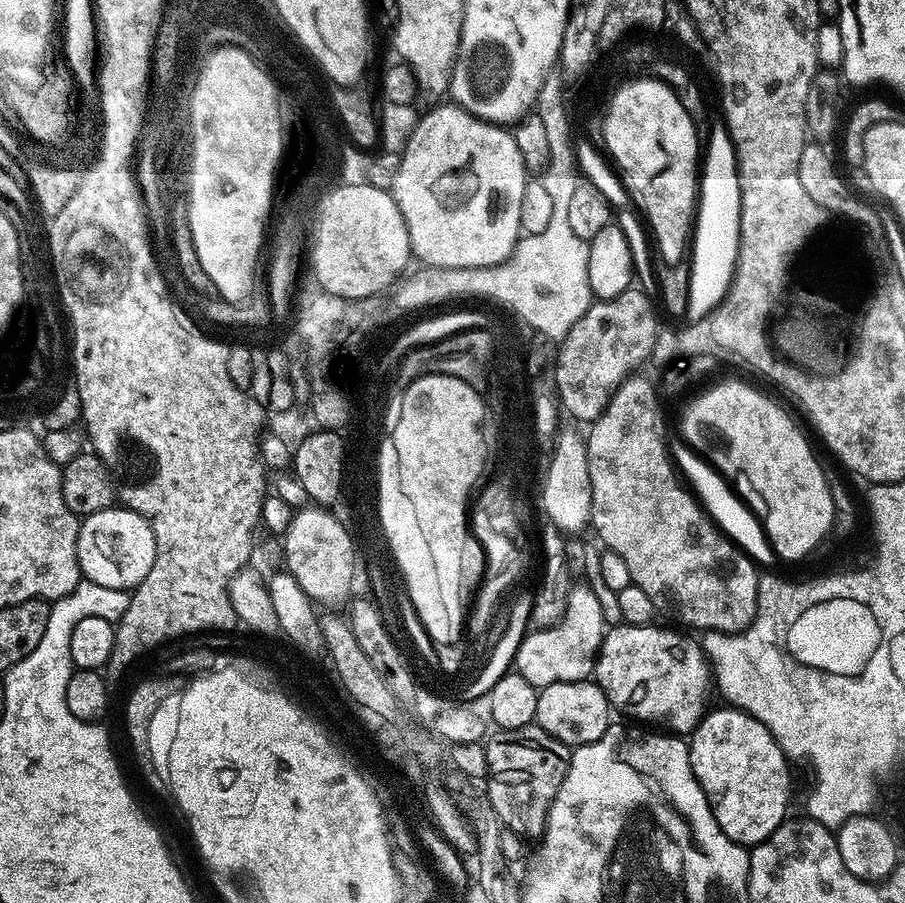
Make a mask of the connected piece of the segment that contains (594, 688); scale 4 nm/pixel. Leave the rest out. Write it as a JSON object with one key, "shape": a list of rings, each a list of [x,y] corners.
{"shape":[[[589,678],[574,682],[554,682],[539,689],[538,710],[534,724],[558,742],[568,745],[569,749],[574,749],[590,742],[598,742],[598,738],[606,734],[613,716],[614,712],[606,694],[596,685],[595,679]]]}

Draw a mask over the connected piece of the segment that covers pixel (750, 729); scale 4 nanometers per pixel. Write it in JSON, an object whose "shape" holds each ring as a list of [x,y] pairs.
{"shape":[[[723,707],[713,712],[711,709],[690,734],[690,766],[710,802],[718,826],[722,826],[722,834],[735,844],[755,846],[770,838],[789,815],[790,762],[762,722],[739,708]]]}

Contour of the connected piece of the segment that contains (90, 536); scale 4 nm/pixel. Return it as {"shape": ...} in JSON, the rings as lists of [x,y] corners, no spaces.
{"shape":[[[113,506],[106,510],[98,510],[80,520],[76,557],[83,579],[98,582],[98,586],[125,590],[137,588],[142,578],[146,578],[146,574],[150,574],[154,566],[154,530],[146,518],[129,508]]]}

